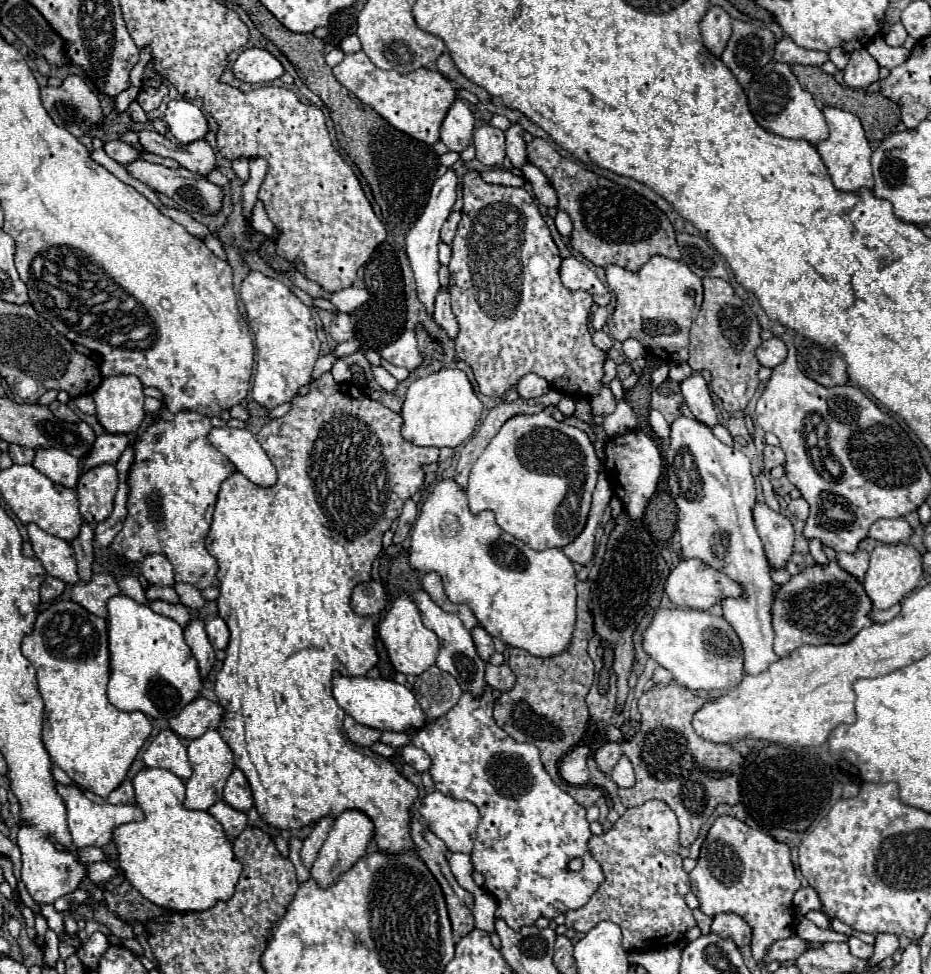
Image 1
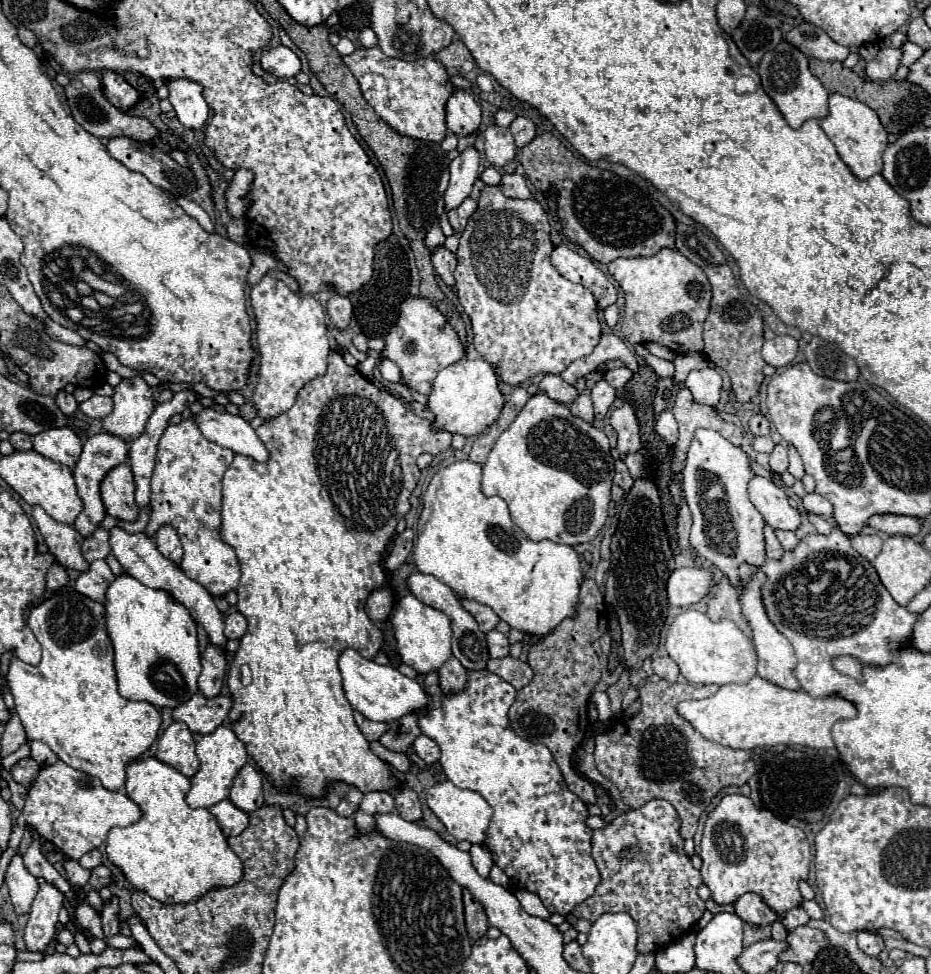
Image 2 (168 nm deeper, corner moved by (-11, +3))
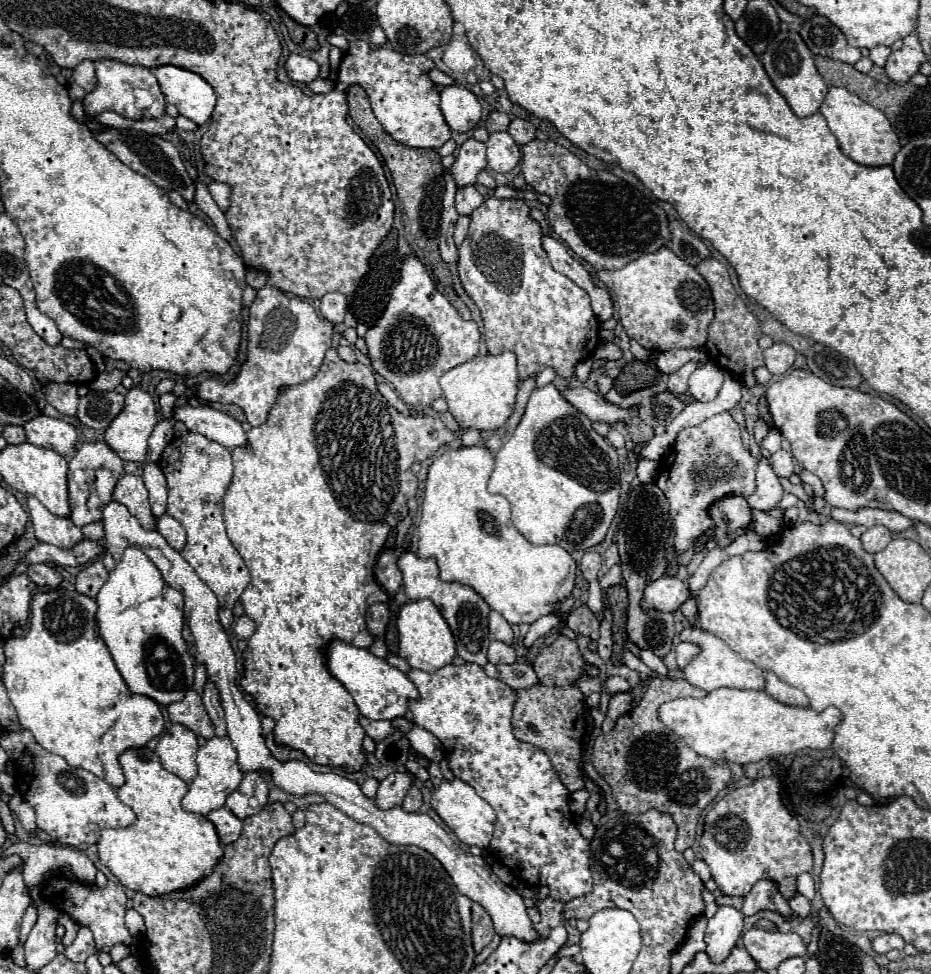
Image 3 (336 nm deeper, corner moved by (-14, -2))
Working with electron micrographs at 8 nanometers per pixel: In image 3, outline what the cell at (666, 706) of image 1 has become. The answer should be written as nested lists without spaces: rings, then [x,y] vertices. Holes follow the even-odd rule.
[[[654,676],[642,700],[622,714],[608,734],[596,738],[592,764],[610,784],[612,796],[622,812],[640,814],[654,808],[670,814],[678,828],[676,850],[684,852],[694,844],[696,824],[702,810],[732,782],[734,774],[730,770],[732,764],[714,764],[704,756],[696,756],[696,752],[692,752],[674,732],[668,732],[668,728],[660,724],[656,708],[680,696],[706,696],[706,692],[688,684],[684,678],[670,680],[666,676]]]

